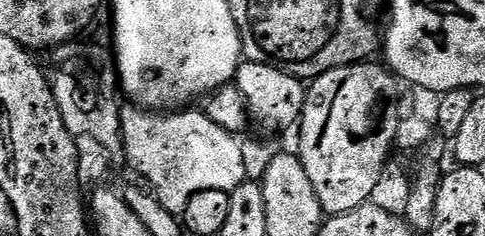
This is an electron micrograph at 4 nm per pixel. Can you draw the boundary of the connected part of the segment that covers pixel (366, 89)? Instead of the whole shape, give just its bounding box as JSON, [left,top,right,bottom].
[296,61,400,216]

